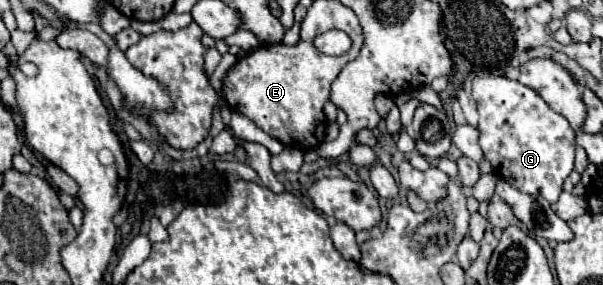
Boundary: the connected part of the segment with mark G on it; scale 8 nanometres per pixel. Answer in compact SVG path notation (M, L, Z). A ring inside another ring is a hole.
M504 75L476 77L472 97L480 113L478 143L498 177L522 193L540 195L550 203L558 201L562 185L574 169L576 133L568 121L552 111L534 89Z

